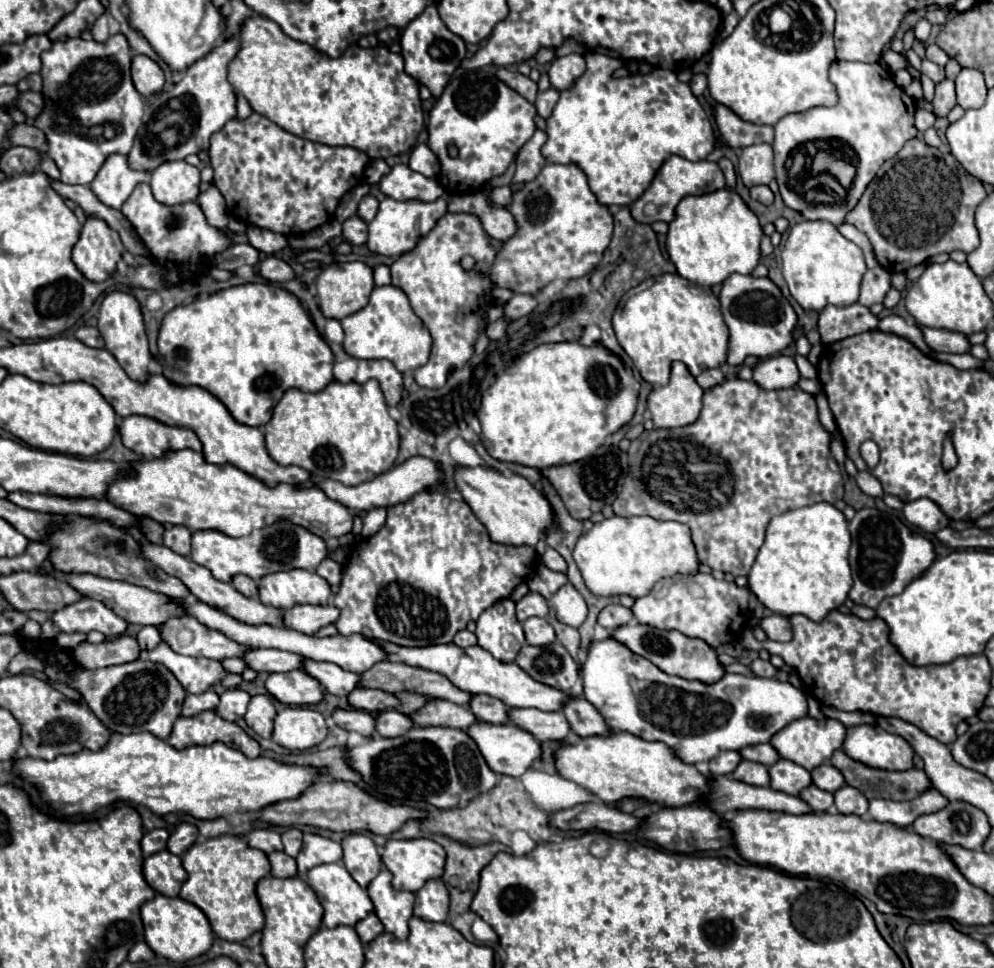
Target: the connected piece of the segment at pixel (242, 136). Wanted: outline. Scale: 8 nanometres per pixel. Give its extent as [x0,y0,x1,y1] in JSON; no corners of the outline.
[208,112,370,236]

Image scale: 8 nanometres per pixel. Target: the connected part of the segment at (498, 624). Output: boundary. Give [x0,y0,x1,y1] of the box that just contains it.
[476,598,526,662]

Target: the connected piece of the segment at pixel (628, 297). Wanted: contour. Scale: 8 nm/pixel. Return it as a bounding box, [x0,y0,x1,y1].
[612,274,728,386]

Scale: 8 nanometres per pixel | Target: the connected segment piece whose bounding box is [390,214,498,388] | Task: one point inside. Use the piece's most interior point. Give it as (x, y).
(453, 303)

